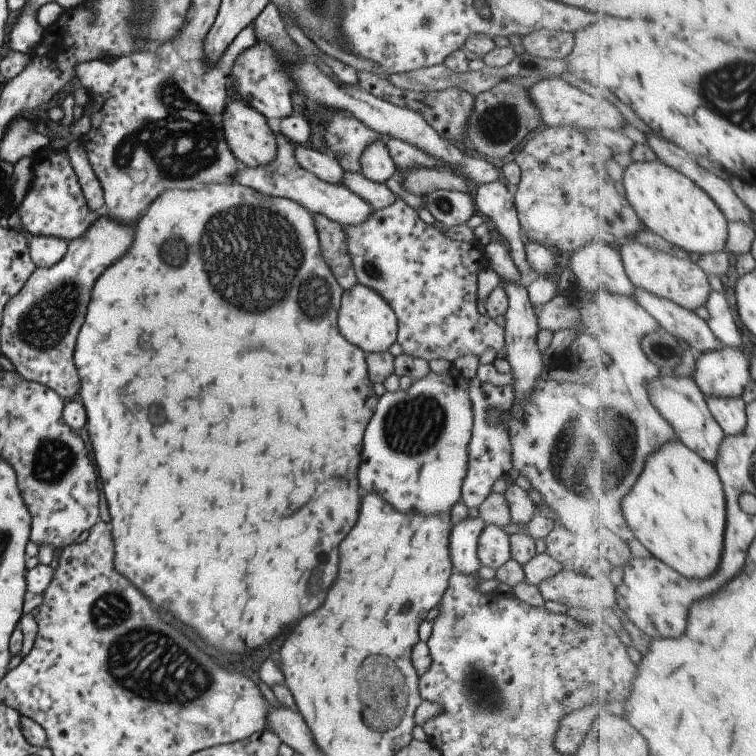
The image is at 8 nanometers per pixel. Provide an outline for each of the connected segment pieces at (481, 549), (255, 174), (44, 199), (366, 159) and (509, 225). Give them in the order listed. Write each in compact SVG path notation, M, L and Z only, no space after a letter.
M485 525L478 537L478 560L481 566L500 568L511 559L508 536L502 528Z
M280 132L274 135L276 139L276 160L267 167L248 168L239 165L238 172L232 182L251 188L269 197L282 197L298 203L312 216L322 215L341 226L361 223L372 212L373 208L342 185L328 185L313 177L300 167L294 158L294 146Z
M45 146L32 159L31 180L23 200L16 207L22 228L32 236L54 237L65 243L83 237L88 227L98 220L100 213L92 212L86 204L65 150Z
M382 143L367 146L358 162L360 174L370 182L384 184L389 178L395 177L396 167Z
M499 181L479 184L473 196L478 212L495 224L495 230L504 237L513 252L513 242L522 245L522 232L518 224L514 200Z

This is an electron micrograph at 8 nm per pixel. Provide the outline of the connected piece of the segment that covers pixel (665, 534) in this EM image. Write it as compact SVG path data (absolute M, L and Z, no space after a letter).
M673 440L648 458L641 477L622 500L622 511L633 535L652 556L685 578L705 580L721 568L726 505L725 486L715 464Z

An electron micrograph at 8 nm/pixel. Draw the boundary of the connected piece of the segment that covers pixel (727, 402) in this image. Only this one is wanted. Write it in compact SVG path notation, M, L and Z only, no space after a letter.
M707 398L709 411L713 414L717 423L723 428L726 437L737 437L747 427L748 417L746 414L745 400L736 398Z

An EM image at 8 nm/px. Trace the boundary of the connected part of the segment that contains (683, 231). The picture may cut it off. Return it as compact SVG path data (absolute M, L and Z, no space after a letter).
M660 158L652 162L626 161L624 188L645 229L689 253L703 256L727 250L729 221L722 208L697 183Z

